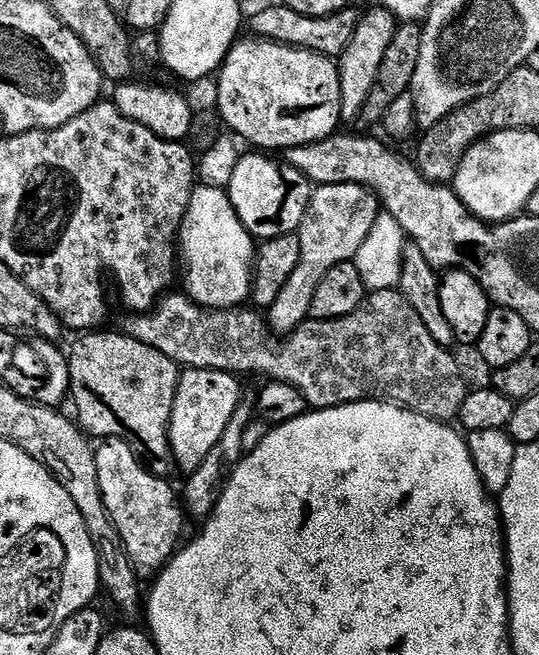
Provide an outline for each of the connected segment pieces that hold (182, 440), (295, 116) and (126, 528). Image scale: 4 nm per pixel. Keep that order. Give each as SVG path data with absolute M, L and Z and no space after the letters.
M184 368L174 394L174 406L168 423L168 447L173 461L180 463L184 474L191 474L218 446L234 410L240 405L242 393L235 375L222 370Z
M237 39L229 50L216 84L216 104L231 131L260 150L297 148L333 135L342 124L342 82L337 61L276 40L244 39Z
M121 436L101 439L95 445L94 451L102 502L106 506L112 525L122 538L122 546L133 568L140 574L157 573L172 559L181 543L180 535L184 532L186 512L178 499L177 489L175 492L164 481L163 475L145 466L136 451Z

